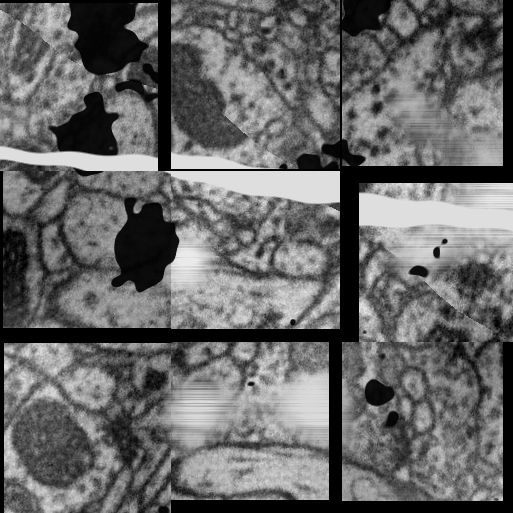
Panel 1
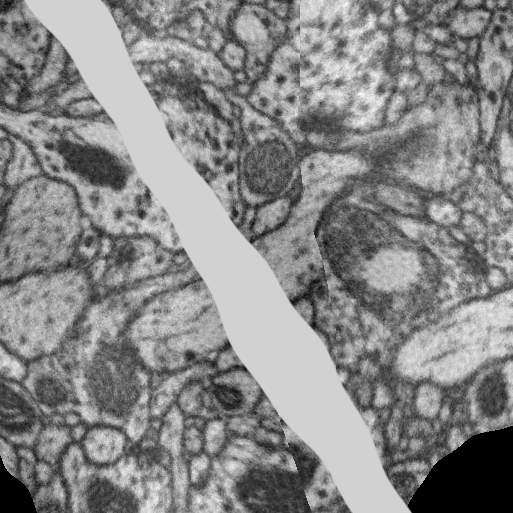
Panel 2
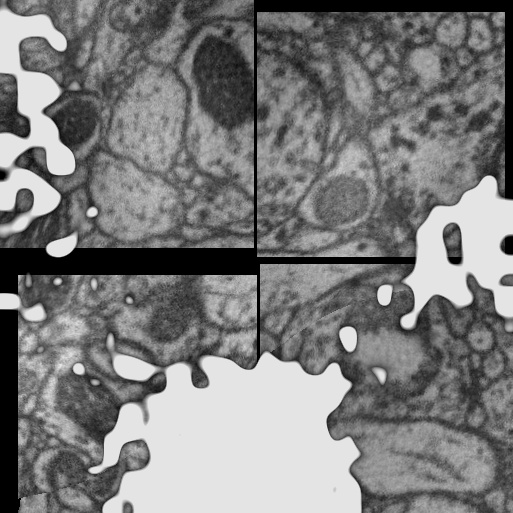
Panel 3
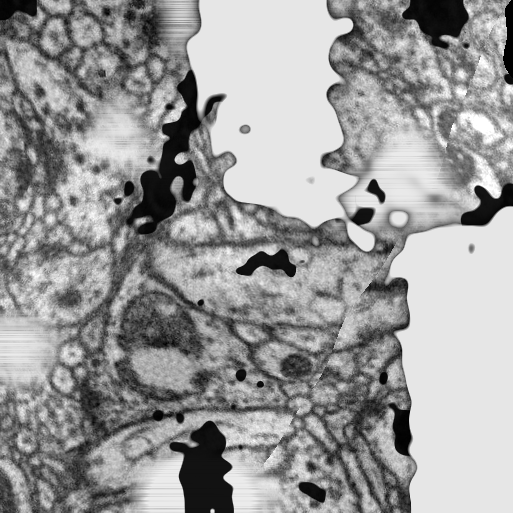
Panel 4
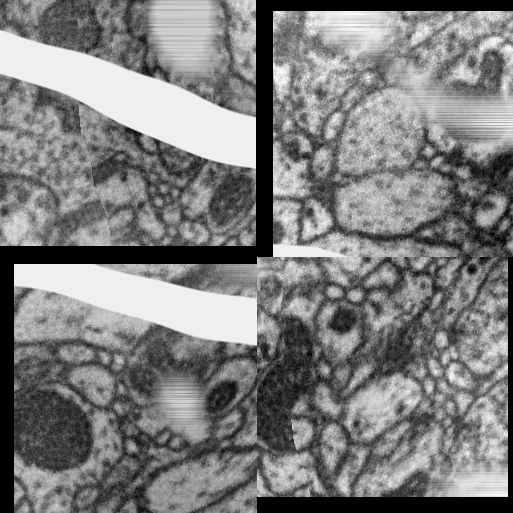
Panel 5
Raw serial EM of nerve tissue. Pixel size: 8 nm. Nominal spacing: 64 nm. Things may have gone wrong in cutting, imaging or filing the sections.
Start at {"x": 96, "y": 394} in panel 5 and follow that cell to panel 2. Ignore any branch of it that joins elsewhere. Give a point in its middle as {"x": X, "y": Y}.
{"x": 102, "y": 446}

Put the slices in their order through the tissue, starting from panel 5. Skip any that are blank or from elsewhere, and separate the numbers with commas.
5, 1, 4, 3, 2

